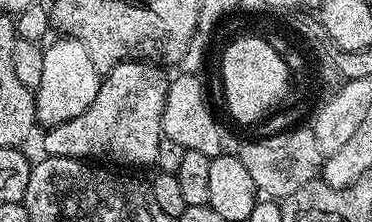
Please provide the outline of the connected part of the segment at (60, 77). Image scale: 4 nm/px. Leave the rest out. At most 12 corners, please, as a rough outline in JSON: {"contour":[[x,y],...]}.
{"contour":[[82,41],[44,47],[34,89],[47,129],[86,113],[102,72]]}

